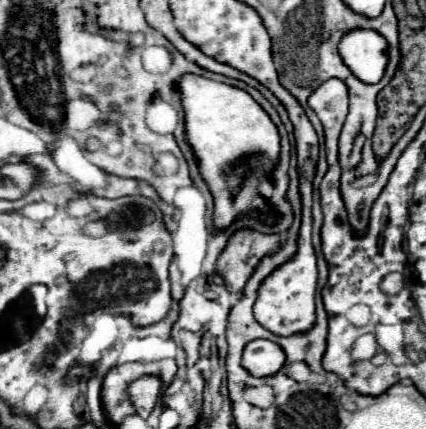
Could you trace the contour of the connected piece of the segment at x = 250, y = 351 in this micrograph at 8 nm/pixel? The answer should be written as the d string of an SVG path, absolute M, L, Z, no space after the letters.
M267 339L251 341L243 351L243 367L253 377L271 377L285 365L283 349Z

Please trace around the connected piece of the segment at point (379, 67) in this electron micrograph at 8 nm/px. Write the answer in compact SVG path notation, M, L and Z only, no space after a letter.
M353 29L339 43L339 53L353 75L365 83L377 83L387 67L387 41L373 29Z

